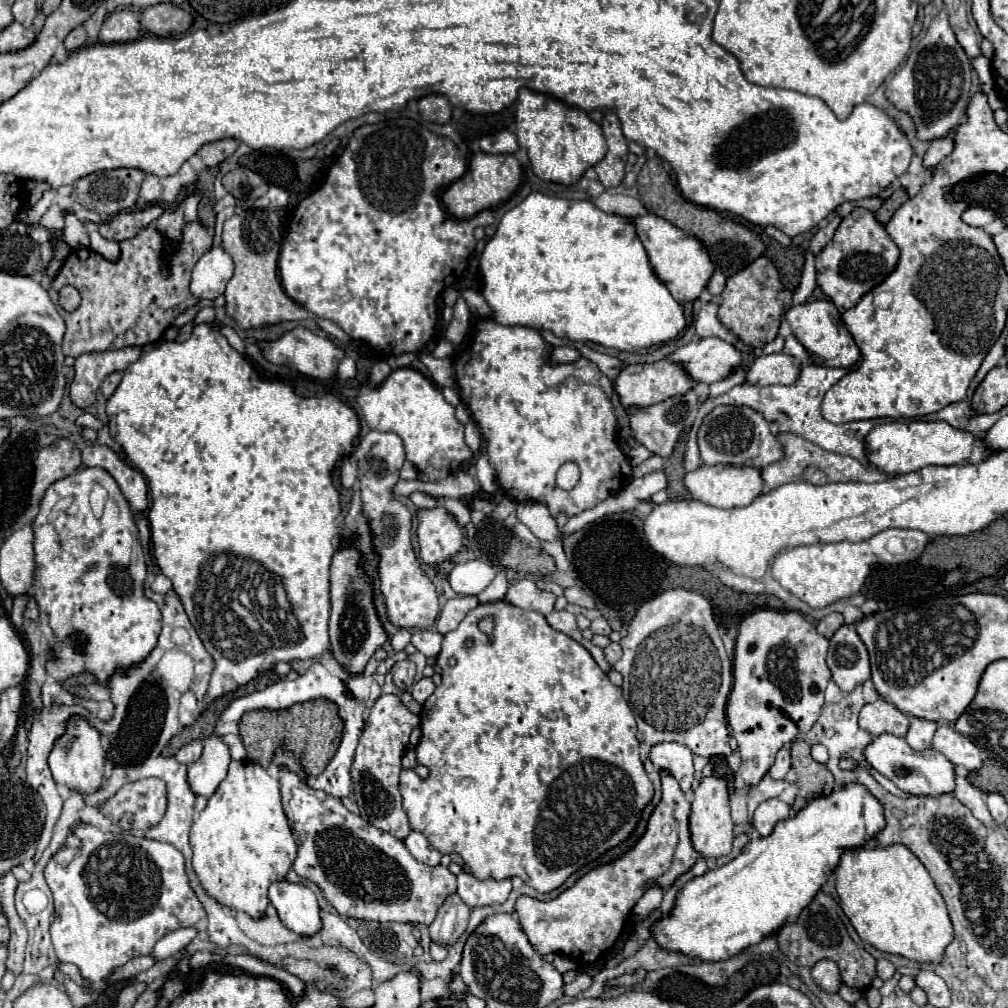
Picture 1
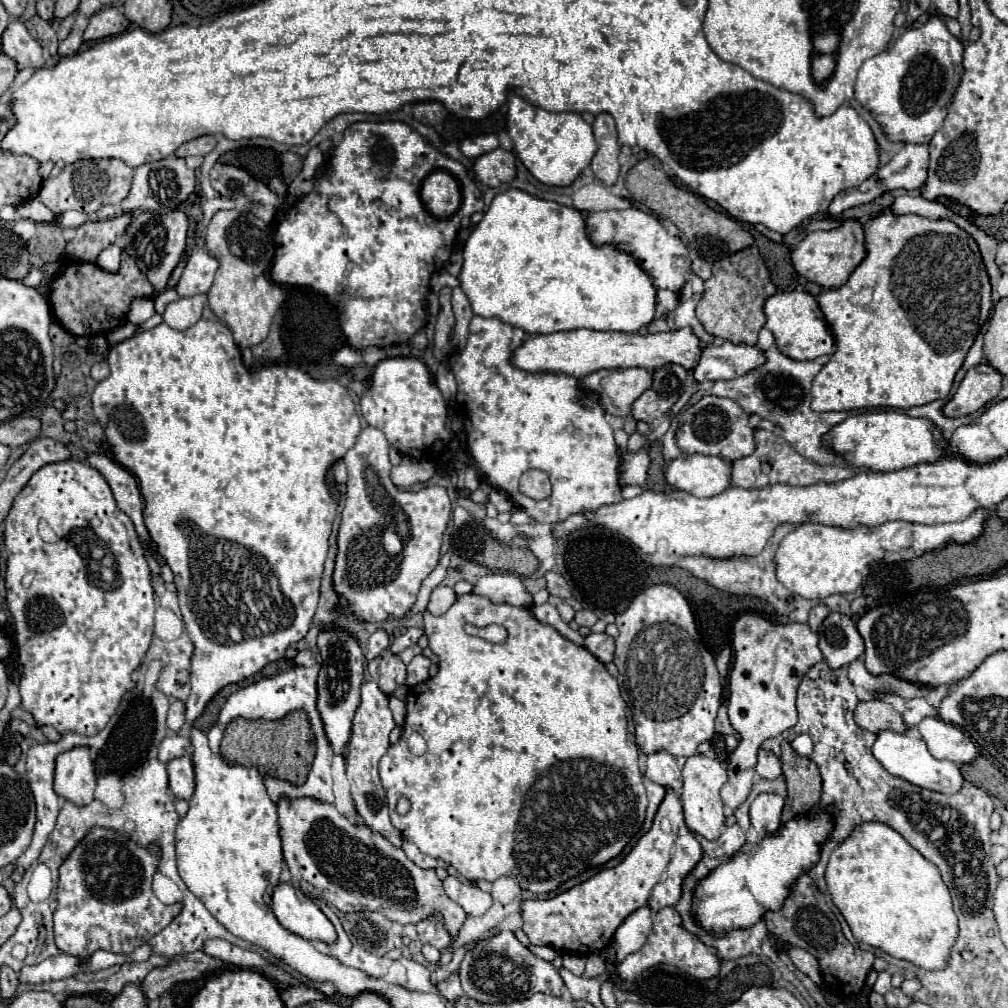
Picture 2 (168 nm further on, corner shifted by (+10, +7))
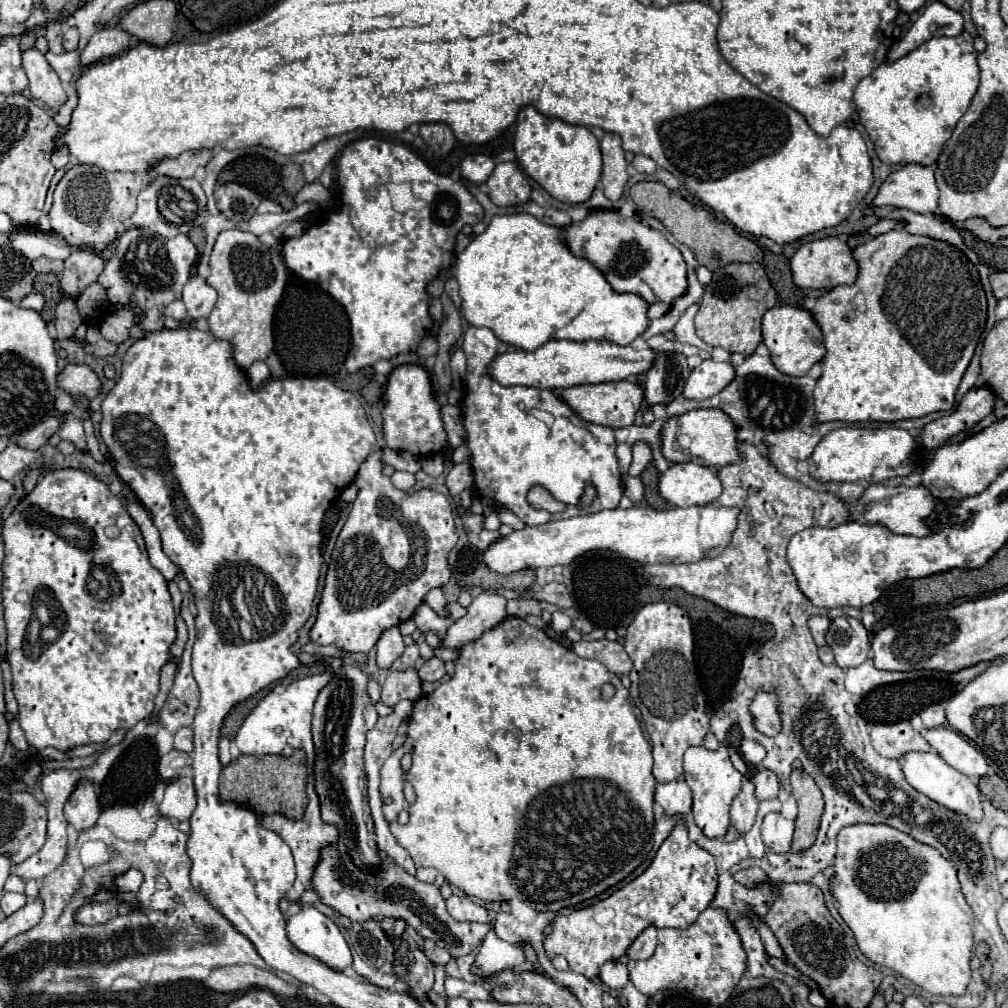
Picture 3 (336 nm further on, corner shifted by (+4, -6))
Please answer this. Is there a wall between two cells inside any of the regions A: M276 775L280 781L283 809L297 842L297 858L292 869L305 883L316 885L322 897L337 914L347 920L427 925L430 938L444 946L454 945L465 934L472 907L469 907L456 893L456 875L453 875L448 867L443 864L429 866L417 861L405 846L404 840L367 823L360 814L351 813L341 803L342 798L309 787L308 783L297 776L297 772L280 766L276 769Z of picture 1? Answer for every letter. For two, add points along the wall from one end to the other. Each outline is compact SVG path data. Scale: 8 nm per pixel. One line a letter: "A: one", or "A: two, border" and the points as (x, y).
A: two, border (455, 892), (452, 892), (440, 904), (434, 918), (427, 925)

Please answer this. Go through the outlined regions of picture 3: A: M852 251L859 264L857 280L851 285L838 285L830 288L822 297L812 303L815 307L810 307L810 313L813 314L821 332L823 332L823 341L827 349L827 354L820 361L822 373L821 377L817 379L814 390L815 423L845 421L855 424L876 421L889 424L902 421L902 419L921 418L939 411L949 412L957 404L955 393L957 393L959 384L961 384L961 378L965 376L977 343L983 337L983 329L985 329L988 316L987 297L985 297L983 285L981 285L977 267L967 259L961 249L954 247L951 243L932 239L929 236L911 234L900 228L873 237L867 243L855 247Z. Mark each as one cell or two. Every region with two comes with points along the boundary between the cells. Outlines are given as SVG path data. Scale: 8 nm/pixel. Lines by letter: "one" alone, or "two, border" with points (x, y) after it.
A: one

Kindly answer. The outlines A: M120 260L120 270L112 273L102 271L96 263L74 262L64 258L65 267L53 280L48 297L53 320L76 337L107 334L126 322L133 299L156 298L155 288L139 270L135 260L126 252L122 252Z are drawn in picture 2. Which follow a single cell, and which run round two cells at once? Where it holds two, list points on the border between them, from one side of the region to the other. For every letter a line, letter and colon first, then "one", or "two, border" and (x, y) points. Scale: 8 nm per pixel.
A: one

